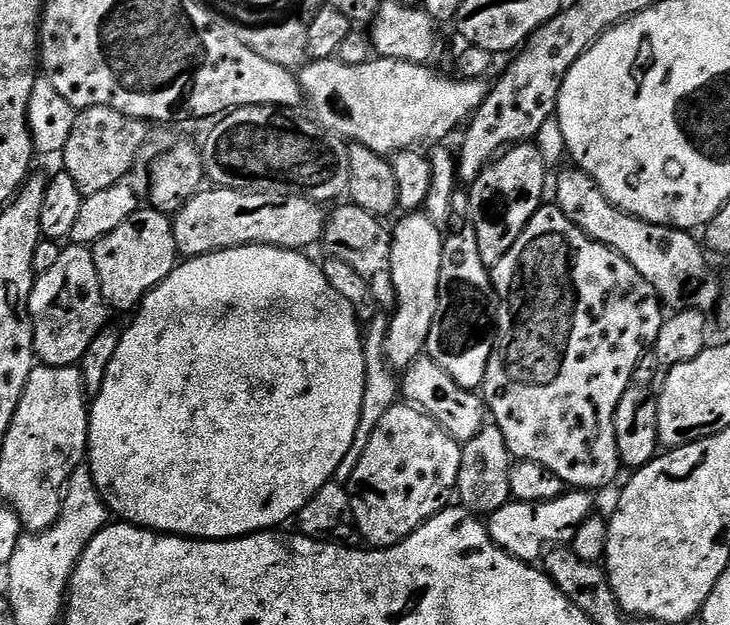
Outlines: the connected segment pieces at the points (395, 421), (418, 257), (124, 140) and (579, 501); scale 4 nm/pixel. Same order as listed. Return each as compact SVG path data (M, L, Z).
M397 402L393 408L386 410L386 414L382 414L382 422L374 426L370 442L366 442L366 450L355 457L356 465L348 480L346 479L352 517L359 539L372 548L389 548L418 530L434 513L441 512L446 507L444 495L448 491L451 493L456 487L462 462L460 449L461 445L456 443L456 439L434 417L427 416L413 404Z
M417 210L399 217L396 229L391 229L392 253L388 261L392 285L396 291L396 313L388 320L388 337L384 349L393 369L409 368L428 346L430 322L434 322L438 302L438 278L442 274L442 246L445 233L423 211Z
M85 108L79 113L70 130L70 138L66 138L66 146L62 153L63 171L74 178L78 190L85 196L94 194L98 190L106 190L114 186L127 172L133 171L136 155L140 152L140 147L148 140L149 125L142 120L135 120L133 116L122 114L113 108Z
M568 490L563 496L554 496L550 500L512 500L487 517L488 536L504 552L519 560L539 561L549 546L571 541L577 526L593 515L592 496L588 490Z

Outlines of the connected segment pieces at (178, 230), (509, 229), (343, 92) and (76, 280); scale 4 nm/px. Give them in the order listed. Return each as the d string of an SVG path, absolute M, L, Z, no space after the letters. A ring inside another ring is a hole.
M215 186L205 187L203 190L191 196L189 200L184 202L180 207L180 211L175 213L172 229L174 230L174 238L176 239L176 250L181 257L191 258L194 256L205 256L207 252L217 252L223 248L241 248L243 244L269 244L275 248L291 248L293 250L308 250L311 244L319 245L324 235L324 222L326 219L326 212L317 201L311 200L309 196L301 196L293 194L287 190L253 190L247 192L241 188L217 188Z
M532 142L511 145L507 150L501 152L492 163L485 165L476 180L471 181L470 187L467 189L468 210L472 217L474 234L478 234L478 254L482 254L483 264L495 266L507 254L510 246L514 246L514 242L518 238L518 234L522 234L526 222L530 222L532 215L545 203L544 187L547 184L549 187L550 172L548 176L544 156L536 150L534 145L535 143Z
M333 58L305 63L299 69L298 79L307 107L312 107L311 115L322 127L329 128L345 141L361 144L388 158L401 148L416 148L422 140L443 141L440 139L450 135L456 127L459 129L488 97L489 85L483 79L451 80L448 76L435 76L430 69L428 64L405 60L372 58L369 64L343 64L340 58Z
M73 243L61 247L58 262L54 262L50 270L37 275L28 303L37 361L67 368L79 365L86 354L86 346L90 346L101 328L105 327L104 312L106 305L91 247Z

